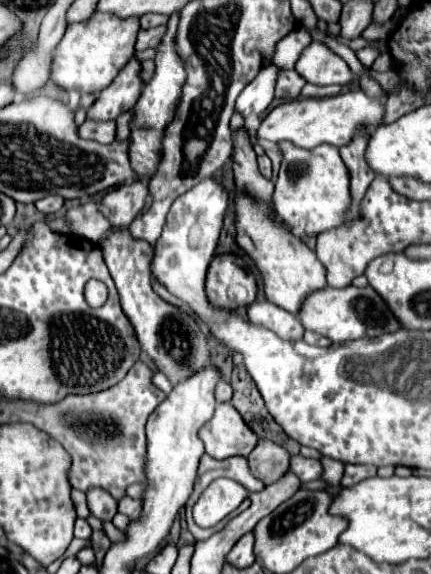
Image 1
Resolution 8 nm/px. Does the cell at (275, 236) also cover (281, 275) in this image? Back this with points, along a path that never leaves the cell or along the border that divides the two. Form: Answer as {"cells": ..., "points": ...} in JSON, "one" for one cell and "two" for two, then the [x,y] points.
{"cells":"one","points":[[286,255]]}

